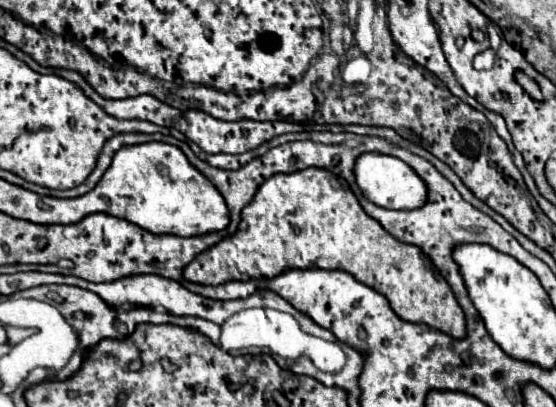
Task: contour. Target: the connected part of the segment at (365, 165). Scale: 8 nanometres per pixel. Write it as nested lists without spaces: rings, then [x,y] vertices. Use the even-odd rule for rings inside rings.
[[[362,153],[354,163],[354,177],[362,195],[386,209],[418,209],[426,203],[426,183],[400,159],[384,153]]]

